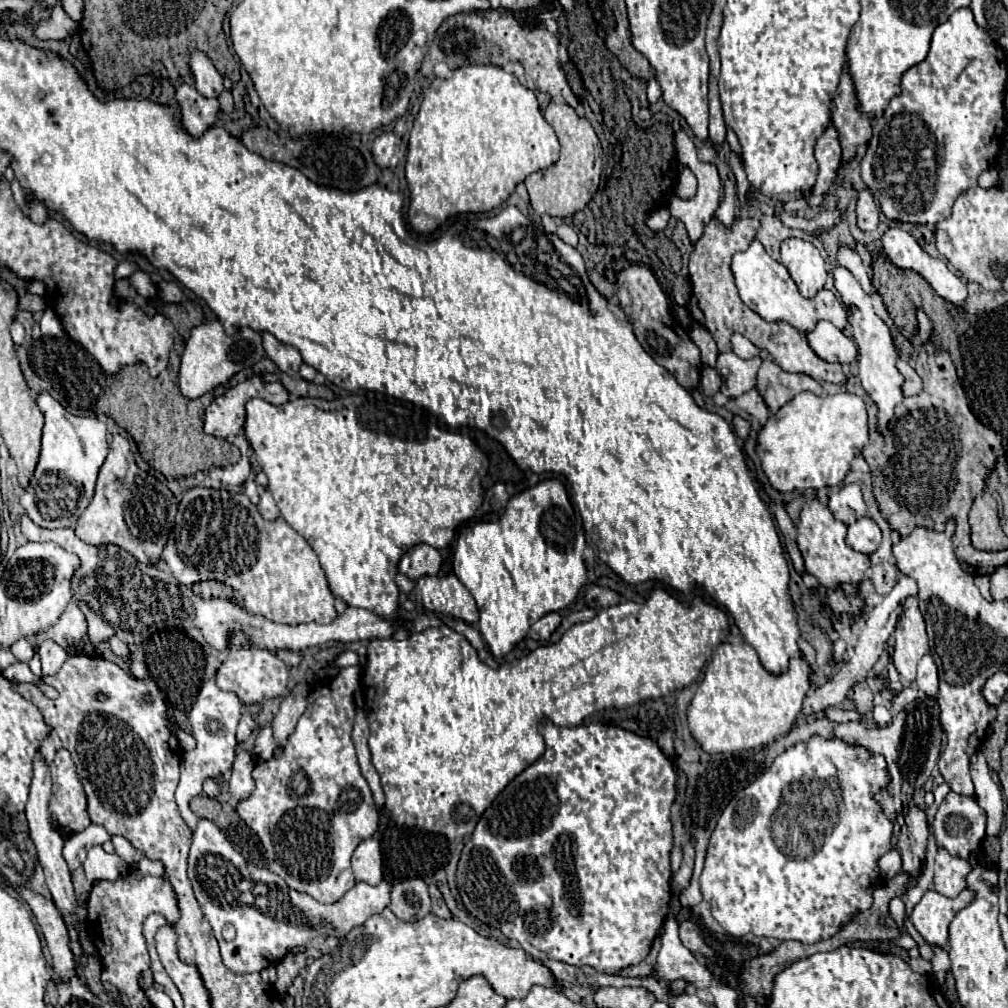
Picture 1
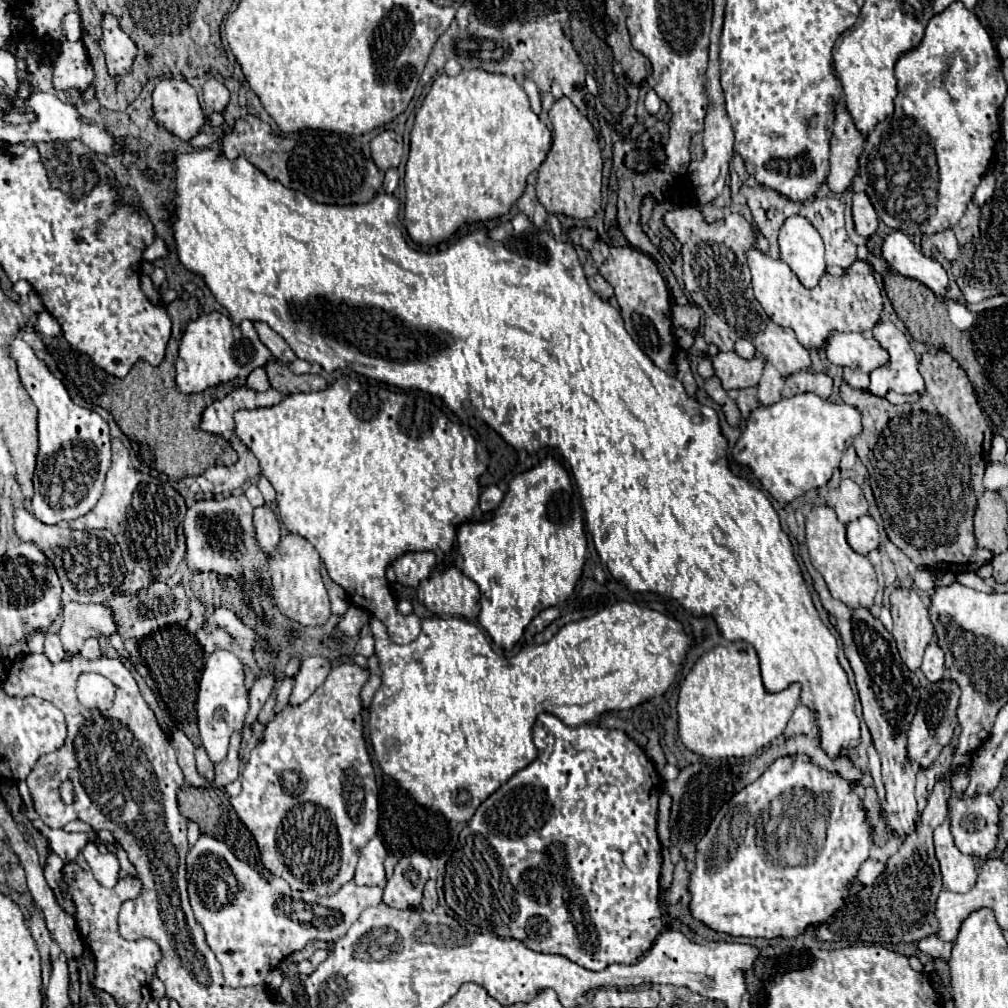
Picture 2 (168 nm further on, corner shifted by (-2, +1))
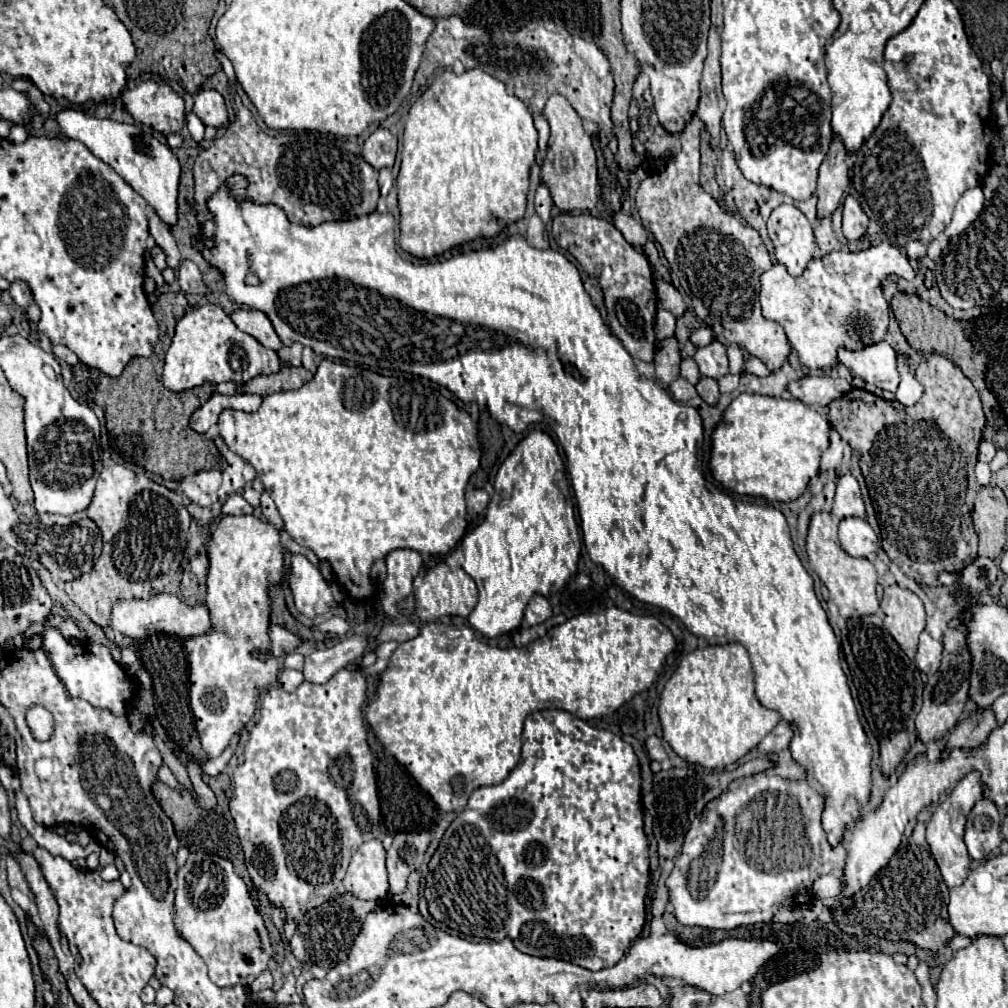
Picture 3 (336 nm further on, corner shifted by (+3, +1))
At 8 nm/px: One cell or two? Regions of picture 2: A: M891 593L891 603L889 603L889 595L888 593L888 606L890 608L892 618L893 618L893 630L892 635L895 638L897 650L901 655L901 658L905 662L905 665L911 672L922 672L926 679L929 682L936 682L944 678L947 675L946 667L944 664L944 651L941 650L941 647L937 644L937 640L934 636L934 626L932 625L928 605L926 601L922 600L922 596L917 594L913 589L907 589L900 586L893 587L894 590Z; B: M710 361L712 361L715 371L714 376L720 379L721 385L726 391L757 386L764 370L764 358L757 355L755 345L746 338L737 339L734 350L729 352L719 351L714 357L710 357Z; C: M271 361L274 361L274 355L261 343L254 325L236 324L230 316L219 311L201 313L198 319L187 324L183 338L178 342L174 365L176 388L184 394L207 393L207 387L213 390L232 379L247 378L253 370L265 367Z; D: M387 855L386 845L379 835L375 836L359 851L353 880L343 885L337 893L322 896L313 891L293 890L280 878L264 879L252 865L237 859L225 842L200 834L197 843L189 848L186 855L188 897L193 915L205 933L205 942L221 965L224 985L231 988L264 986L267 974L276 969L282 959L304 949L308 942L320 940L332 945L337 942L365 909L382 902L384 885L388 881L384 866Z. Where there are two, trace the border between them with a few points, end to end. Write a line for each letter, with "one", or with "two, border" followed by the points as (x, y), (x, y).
A: two, border (934, 636), (924, 648), (919, 671)
B: two, border (733, 350), (744, 358), (751, 358), (756, 355)
C: one
D: two, border (351, 880), (358, 885), (379, 885), (383, 888)

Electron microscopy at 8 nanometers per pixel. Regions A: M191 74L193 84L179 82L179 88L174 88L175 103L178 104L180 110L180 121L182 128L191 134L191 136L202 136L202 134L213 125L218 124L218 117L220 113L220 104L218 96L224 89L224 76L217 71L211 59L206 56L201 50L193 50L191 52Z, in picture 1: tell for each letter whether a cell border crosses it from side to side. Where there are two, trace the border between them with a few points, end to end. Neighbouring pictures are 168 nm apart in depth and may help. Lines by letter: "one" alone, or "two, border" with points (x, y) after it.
A: two, border (193, 83), (194, 87), (204, 96), (217, 98)

